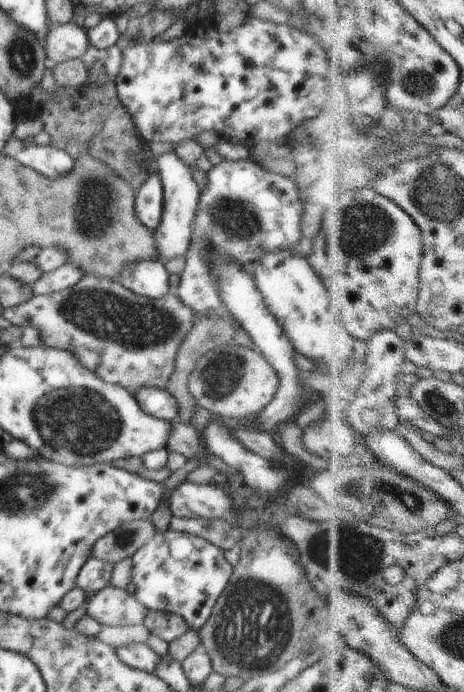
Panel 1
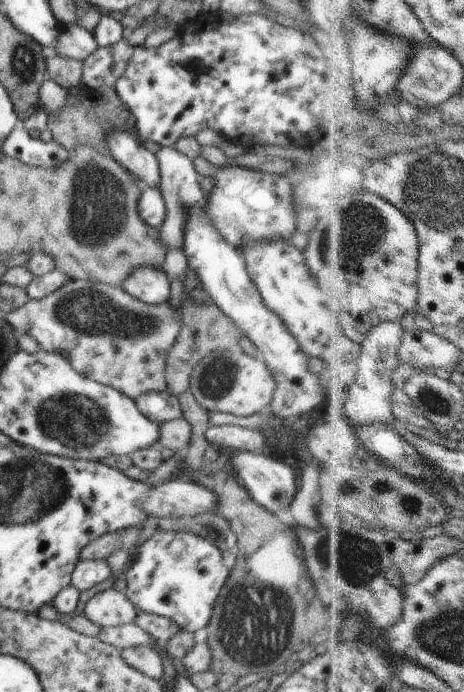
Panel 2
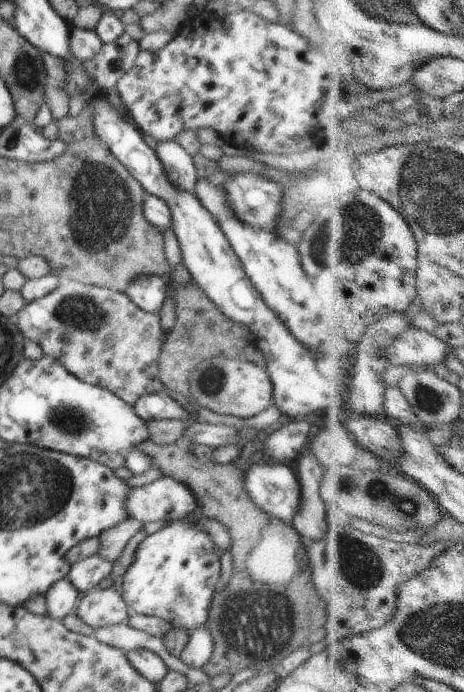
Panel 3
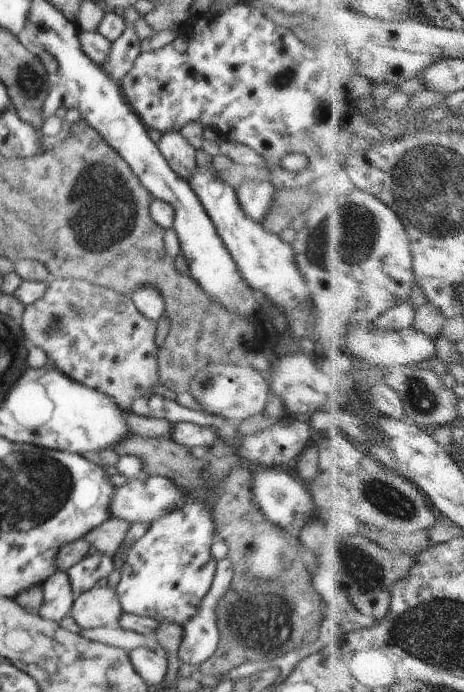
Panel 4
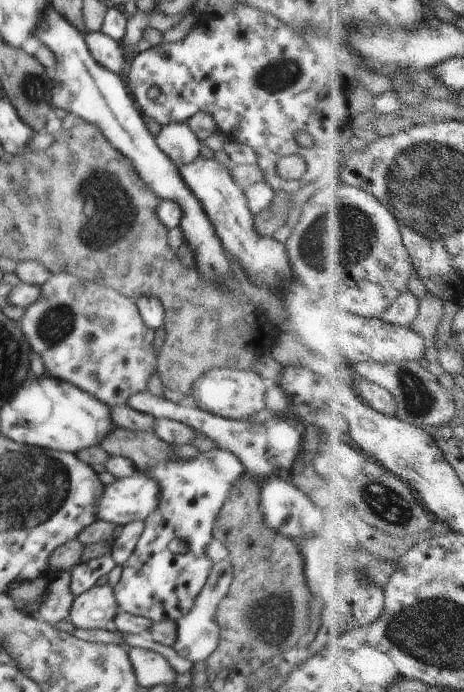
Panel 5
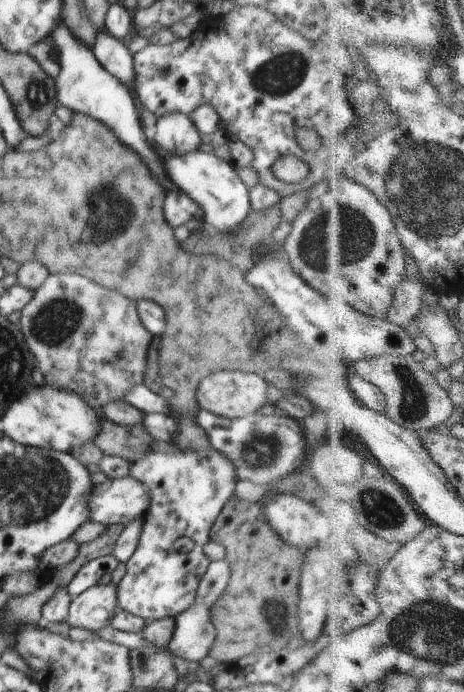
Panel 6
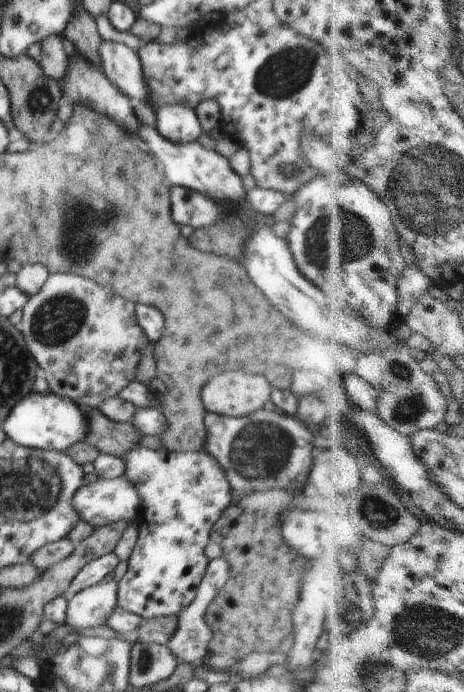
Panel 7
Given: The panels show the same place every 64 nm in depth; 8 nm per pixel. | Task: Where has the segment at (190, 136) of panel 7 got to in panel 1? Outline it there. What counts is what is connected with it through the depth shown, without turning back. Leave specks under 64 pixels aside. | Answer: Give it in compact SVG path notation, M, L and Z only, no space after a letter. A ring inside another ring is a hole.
M175 152L162 154L154 159L157 174L159 175L163 189L163 214L156 232L156 245L158 257L161 260L175 257L183 258L189 252L193 238L191 228L194 223L201 190L194 180L193 168L183 162Z

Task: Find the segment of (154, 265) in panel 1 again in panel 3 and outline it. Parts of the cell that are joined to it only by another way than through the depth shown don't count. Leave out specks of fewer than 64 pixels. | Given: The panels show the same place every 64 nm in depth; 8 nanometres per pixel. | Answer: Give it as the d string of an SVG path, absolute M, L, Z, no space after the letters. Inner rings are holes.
M140 276L138 280L132 280L132 284L128 284L125 293L144 312L159 313L162 304L164 304L164 298L168 294L166 278L162 276Z

